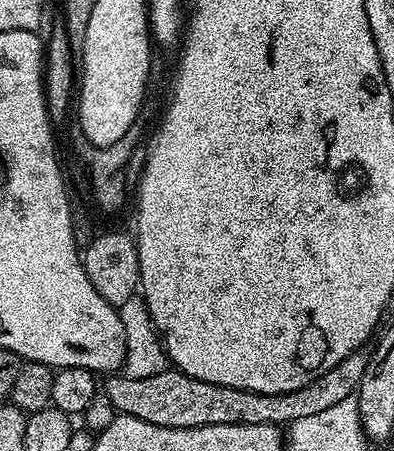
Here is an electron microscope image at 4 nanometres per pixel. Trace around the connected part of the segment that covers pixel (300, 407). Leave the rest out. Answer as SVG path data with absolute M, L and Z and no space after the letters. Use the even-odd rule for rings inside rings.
M358 350L347 354L331 370L319 374L307 386L290 392L267 394L266 392L248 392L242 388L219 386L203 382L185 372L166 370L155 374L147 382L149 388L149 412L147 419L155 426L168 428L194 428L195 426L223 426L224 424L276 424L290 426L297 419L310 417L330 409L335 402L354 395L361 384L363 374L369 365L370 353Z

